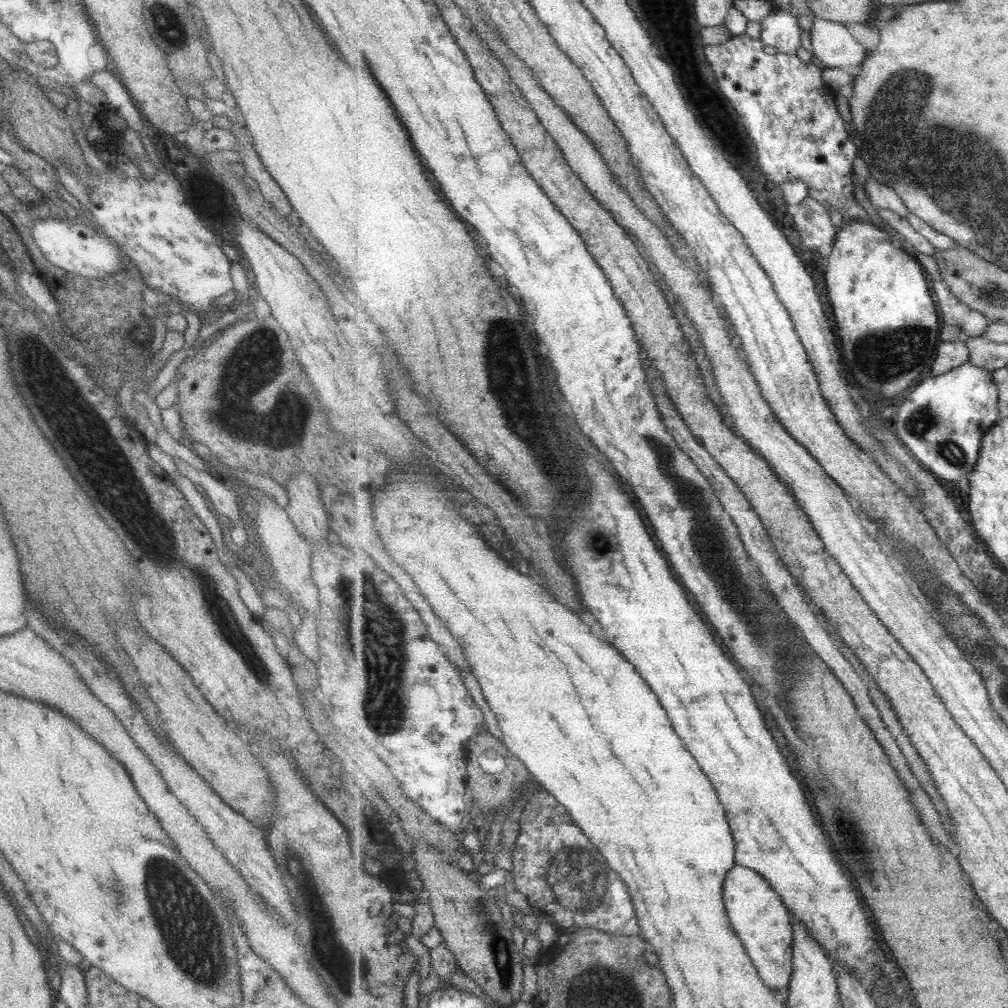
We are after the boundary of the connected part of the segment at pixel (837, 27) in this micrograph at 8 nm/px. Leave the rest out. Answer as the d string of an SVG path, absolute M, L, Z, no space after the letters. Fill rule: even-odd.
M815 18L810 30L814 56L827 67L859 66L866 59L868 50L861 46L843 23Z

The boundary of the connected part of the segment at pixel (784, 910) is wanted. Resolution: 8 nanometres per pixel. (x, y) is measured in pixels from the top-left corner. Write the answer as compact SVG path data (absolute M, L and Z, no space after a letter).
M739 865L729 870L725 876L723 902L733 928L736 928L737 935L744 942L765 984L774 991L787 995L794 971L795 934L793 916L783 898L760 873Z

